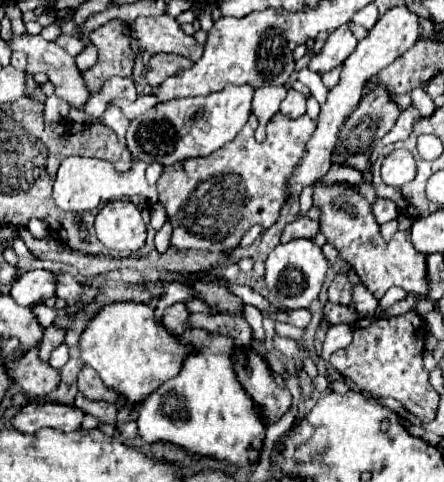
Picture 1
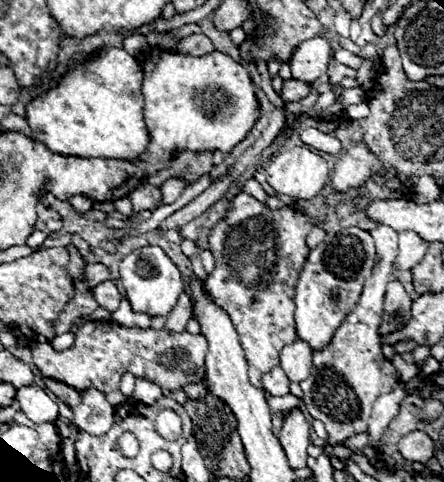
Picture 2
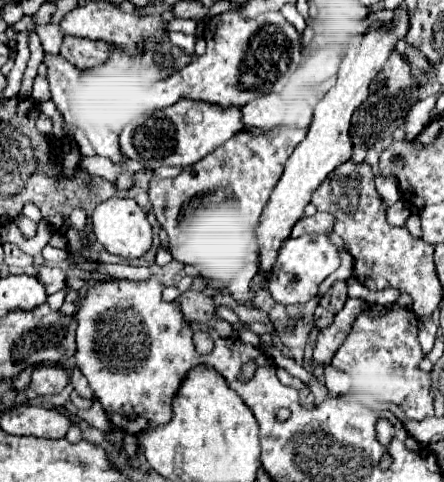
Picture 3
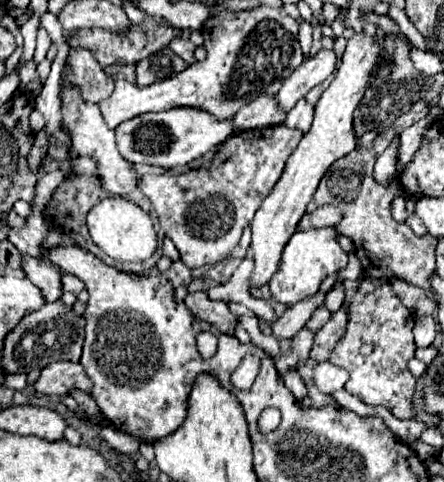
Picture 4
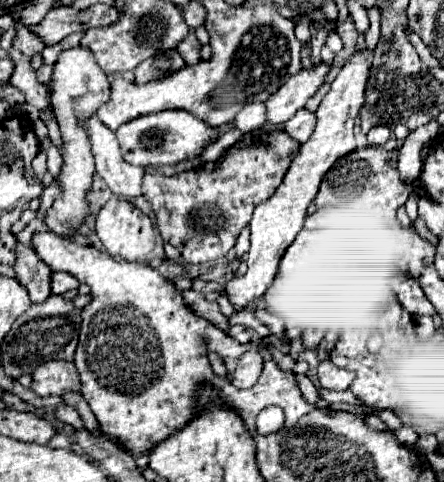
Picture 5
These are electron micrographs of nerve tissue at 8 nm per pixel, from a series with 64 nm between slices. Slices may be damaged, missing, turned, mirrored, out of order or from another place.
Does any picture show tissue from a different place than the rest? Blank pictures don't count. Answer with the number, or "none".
none

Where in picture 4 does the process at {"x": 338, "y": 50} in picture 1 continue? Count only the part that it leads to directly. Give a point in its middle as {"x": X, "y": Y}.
{"x": 315, "y": 69}

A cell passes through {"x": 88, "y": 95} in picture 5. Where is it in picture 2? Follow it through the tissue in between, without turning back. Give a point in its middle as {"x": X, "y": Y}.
{"x": 411, "y": 249}

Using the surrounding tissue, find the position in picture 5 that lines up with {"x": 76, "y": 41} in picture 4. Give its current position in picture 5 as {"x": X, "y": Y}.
{"x": 71, "y": 50}

